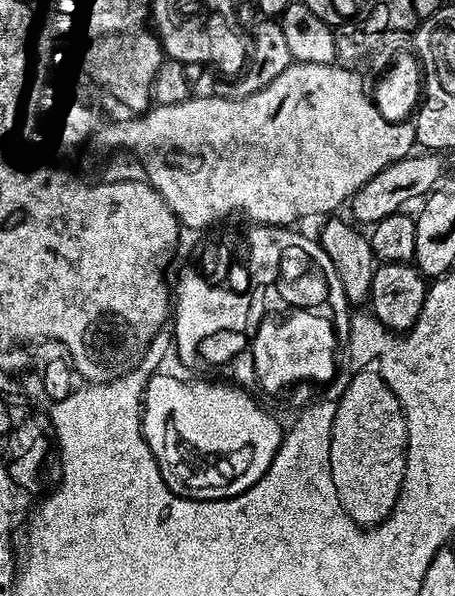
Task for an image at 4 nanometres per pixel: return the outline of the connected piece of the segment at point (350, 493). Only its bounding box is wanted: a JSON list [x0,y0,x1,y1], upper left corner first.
[328,367,408,527]

